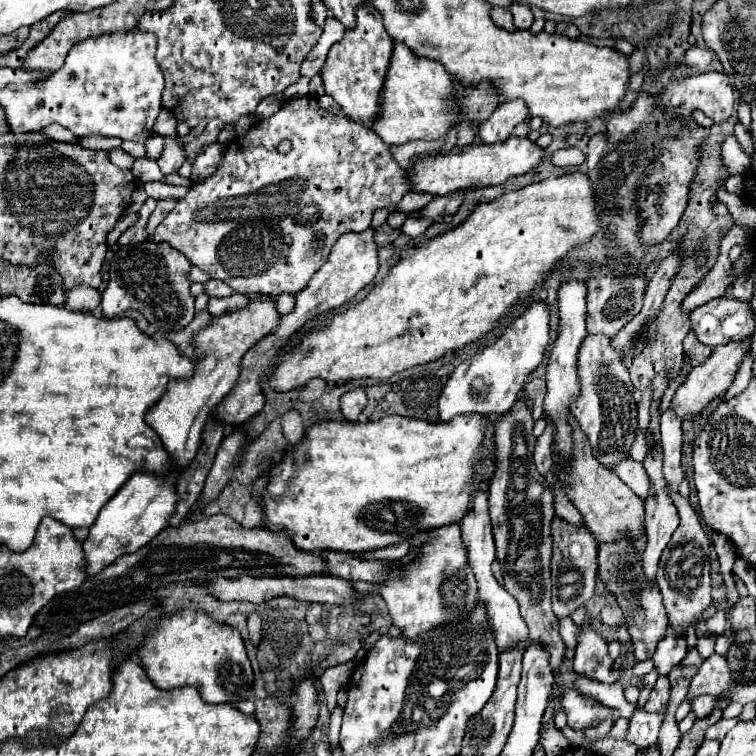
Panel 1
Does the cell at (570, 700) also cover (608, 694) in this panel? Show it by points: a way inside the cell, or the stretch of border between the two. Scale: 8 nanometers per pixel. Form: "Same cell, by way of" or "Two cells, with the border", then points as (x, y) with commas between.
Two cells, with the border (575, 689), (581, 695), (584, 695), (589, 699), (594, 699), (595, 701), (601, 703), (601, 705), (611, 708)

